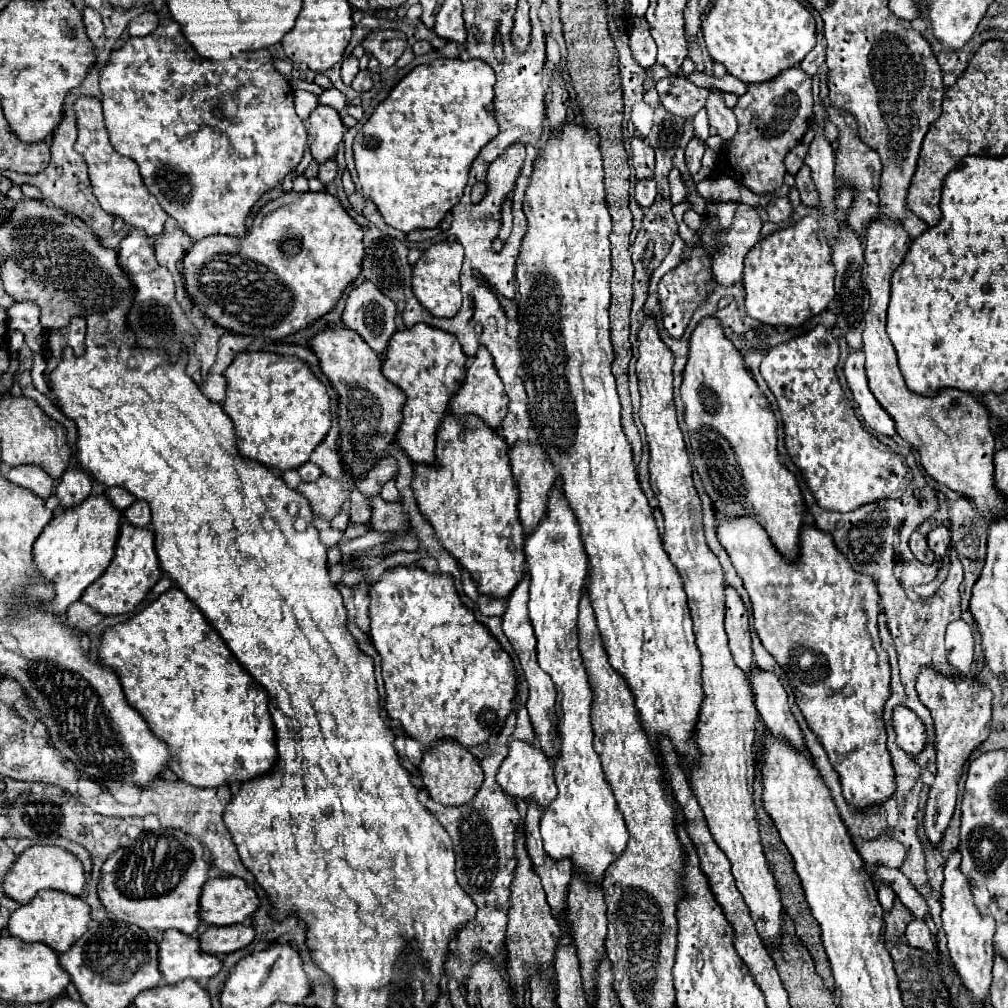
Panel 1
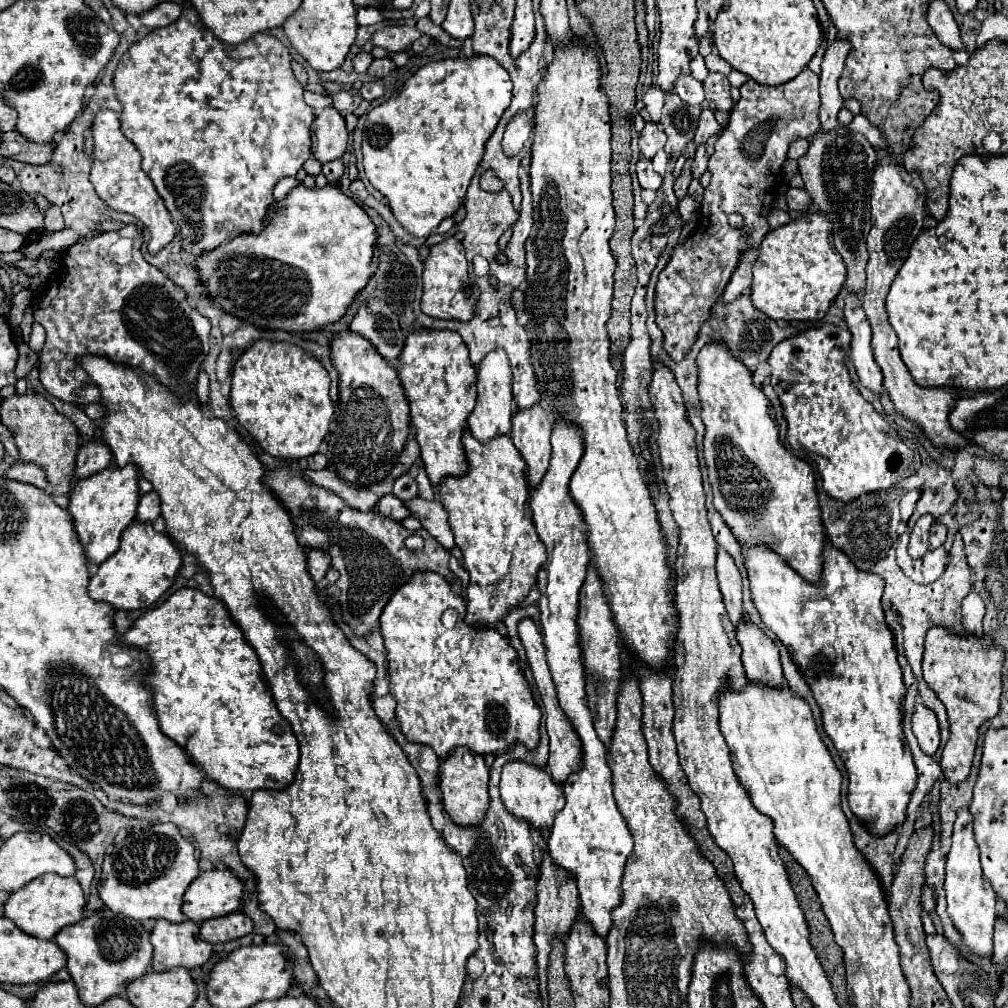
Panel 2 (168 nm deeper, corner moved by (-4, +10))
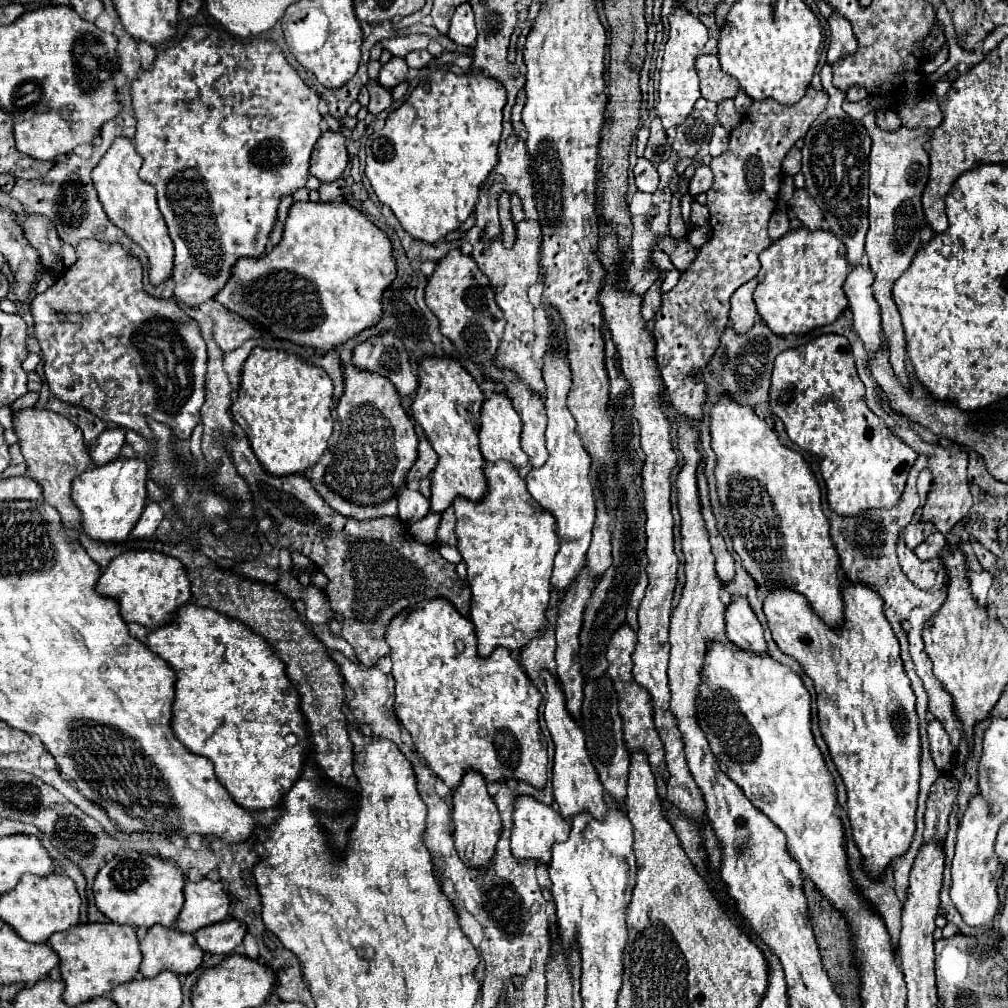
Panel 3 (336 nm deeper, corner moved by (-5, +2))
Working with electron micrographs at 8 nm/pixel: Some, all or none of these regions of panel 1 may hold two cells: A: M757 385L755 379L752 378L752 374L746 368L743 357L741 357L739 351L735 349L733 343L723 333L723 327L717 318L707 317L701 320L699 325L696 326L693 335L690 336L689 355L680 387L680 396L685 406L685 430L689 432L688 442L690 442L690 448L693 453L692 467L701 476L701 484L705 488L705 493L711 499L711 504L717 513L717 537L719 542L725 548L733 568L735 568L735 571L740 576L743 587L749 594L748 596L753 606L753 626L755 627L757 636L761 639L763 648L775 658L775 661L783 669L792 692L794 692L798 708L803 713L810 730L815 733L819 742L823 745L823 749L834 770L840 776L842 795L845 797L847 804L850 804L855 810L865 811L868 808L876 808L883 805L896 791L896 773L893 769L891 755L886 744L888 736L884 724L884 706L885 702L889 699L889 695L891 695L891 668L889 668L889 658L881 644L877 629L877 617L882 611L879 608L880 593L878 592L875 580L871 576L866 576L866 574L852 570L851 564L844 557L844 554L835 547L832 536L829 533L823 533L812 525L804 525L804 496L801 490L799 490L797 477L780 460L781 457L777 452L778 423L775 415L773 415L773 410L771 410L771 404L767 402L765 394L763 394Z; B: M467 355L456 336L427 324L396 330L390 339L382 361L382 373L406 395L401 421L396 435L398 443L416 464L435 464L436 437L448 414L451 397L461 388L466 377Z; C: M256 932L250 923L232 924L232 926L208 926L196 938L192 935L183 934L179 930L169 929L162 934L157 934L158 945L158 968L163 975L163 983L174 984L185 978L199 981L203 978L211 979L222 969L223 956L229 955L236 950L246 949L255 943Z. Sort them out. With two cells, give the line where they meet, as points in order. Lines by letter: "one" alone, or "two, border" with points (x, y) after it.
A: two, border (717, 515), (727, 518), (751, 516), (788, 561), (798, 556), (799, 534), (804, 525)
B: one
C: two, border (198, 938), (199, 946), (204, 951), (217, 954), (220, 957)

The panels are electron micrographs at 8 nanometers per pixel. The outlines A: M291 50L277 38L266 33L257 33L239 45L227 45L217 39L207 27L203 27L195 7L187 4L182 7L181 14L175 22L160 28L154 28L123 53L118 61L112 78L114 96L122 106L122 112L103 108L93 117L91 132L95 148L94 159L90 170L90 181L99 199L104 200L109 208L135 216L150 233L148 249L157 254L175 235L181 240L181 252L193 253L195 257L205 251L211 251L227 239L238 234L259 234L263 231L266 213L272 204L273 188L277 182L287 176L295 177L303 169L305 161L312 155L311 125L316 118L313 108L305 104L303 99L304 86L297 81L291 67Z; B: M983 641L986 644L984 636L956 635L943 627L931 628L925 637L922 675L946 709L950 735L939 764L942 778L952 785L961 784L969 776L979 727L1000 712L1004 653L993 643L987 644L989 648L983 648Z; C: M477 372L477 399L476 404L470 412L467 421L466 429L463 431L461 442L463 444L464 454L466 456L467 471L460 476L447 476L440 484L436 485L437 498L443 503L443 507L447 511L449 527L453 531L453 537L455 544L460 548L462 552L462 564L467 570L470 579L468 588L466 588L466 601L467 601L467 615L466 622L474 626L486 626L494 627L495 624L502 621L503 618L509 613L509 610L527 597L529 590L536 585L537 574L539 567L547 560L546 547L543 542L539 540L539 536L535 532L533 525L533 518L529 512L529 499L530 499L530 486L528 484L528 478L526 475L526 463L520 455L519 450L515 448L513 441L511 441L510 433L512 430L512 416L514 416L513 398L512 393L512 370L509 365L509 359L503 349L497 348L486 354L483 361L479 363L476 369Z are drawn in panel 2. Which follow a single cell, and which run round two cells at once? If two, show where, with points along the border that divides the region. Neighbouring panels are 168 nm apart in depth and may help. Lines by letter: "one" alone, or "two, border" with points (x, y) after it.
A: two, border (120, 113), (119, 129), (139, 152), (142, 171), (152, 181), (178, 233)
B: one
C: two, border (466, 429), (482, 442), (486, 442), (495, 435), (509, 435)

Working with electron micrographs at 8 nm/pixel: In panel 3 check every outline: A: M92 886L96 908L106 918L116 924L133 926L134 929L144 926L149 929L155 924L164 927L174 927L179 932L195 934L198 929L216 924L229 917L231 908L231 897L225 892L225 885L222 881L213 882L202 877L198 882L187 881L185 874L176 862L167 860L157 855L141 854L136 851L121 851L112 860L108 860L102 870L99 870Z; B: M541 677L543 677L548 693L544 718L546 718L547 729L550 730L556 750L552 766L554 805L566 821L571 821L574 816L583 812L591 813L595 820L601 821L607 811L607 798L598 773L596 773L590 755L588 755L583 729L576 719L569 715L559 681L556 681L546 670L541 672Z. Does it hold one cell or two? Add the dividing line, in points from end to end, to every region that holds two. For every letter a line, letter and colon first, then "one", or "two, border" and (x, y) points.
A: two, border (186, 880), (182, 889), (183, 904), (175, 918), (174, 926)
B: one

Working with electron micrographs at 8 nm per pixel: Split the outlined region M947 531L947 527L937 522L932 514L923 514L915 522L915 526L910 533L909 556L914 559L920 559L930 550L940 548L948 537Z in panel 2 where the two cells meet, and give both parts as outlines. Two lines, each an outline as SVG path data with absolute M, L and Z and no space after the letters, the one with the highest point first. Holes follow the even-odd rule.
M926 513L915 522L908 544L908 554L911 558L920 559L930 552L929 531L934 521L936 521L935 517Z
M934 521L929 531L930 550L936 550L936 548L940 548L944 544L945 539L948 537L947 531L946 526Z

